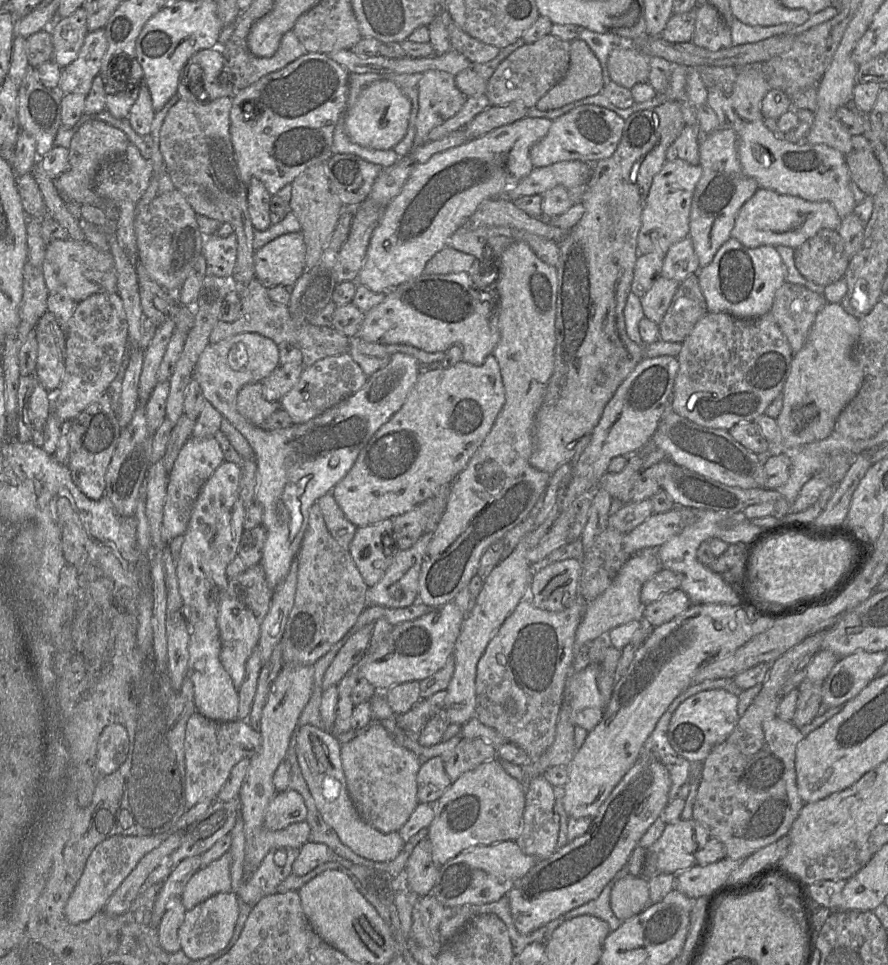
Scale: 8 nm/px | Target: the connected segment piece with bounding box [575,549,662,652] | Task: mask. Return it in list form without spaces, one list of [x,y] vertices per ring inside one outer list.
[[[657,549],[642,550],[629,557],[619,570],[611,585],[596,599],[587,604],[584,616],[576,630],[576,652],[596,638],[606,636],[608,643],[621,650],[632,641],[641,628],[641,612],[644,605],[640,600],[643,585],[662,569]]]

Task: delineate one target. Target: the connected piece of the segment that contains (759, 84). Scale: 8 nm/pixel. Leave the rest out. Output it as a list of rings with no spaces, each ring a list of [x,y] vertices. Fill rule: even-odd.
[[[736,67],[736,68],[743,68],[741,71],[738,72],[737,79],[733,85],[732,92],[727,94],[724,91],[722,91],[719,88],[708,88],[708,97],[707,97],[707,104],[711,107],[711,109],[716,112],[716,115],[719,120],[719,129],[732,129],[736,132],[737,135],[737,151],[738,156],[740,159],[740,163],[743,169],[743,172],[748,177],[751,177],[755,179],[759,185],[760,188],[766,188],[775,192],[778,192],[780,194],[785,195],[792,195],[796,197],[800,197],[802,199],[812,201],[812,202],[819,202],[819,201],[827,201],[830,202],[836,209],[837,213],[843,219],[847,215],[854,212],[856,202],[853,198],[853,193],[851,190],[851,177],[849,173],[849,168],[847,166],[846,162],[846,156],[842,154],[840,151],[827,146],[825,144],[810,144],[807,142],[798,142],[796,144],[787,142],[783,139],[782,136],[779,136],[778,134],[773,133],[765,124],[764,116],[762,114],[762,101],[769,91],[770,87],[767,82],[767,79],[765,75],[762,73],[762,71],[759,69],[759,67]]]

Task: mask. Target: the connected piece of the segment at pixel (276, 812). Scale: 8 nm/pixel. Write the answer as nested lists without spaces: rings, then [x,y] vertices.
[[[293,789],[276,793],[270,801],[265,814],[264,825],[276,831],[291,824],[303,822],[307,817],[307,807],[303,797]]]

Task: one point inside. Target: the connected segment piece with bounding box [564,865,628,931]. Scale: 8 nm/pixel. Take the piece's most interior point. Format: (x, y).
(600, 907)

